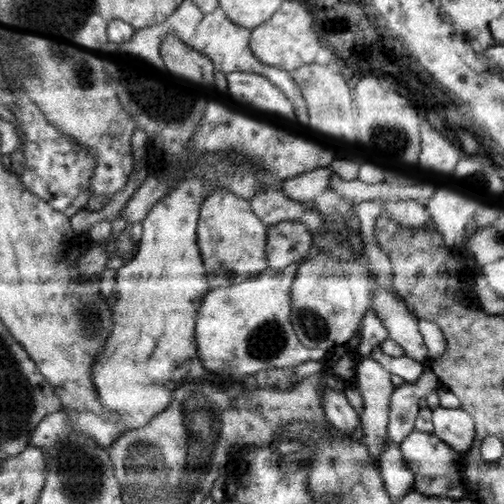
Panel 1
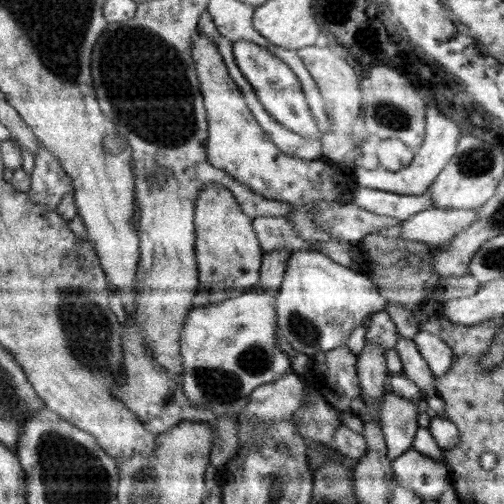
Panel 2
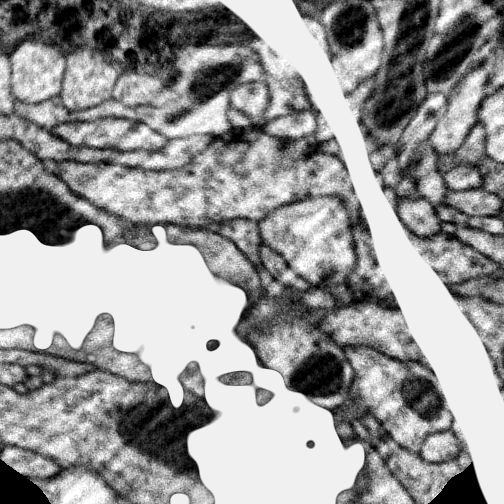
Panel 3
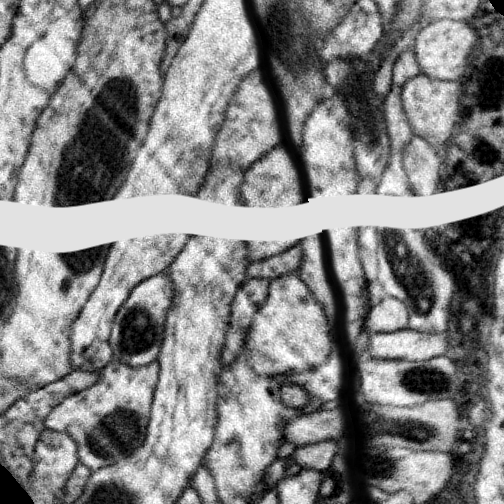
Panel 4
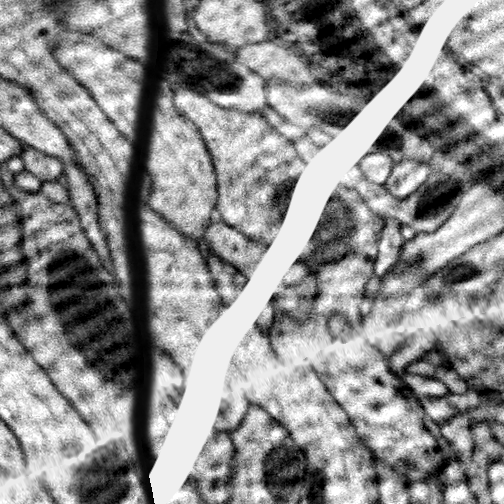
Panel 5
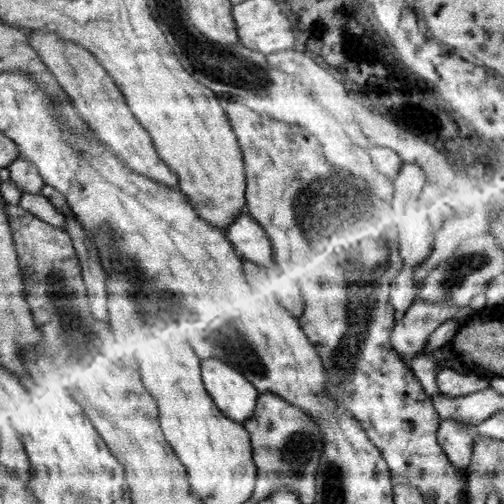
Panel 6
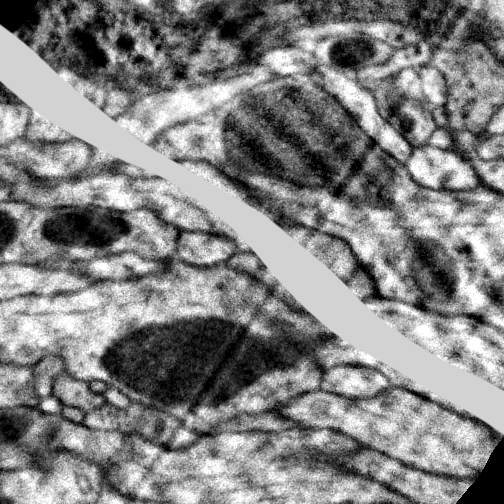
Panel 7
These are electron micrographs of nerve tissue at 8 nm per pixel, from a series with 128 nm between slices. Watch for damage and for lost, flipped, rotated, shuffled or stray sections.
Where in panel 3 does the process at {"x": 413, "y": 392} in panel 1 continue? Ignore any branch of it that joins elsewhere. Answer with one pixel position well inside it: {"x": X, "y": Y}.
{"x": 503, "y": 251}

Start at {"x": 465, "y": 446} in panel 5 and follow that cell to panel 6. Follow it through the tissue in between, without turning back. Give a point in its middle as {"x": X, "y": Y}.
{"x": 482, "y": 404}

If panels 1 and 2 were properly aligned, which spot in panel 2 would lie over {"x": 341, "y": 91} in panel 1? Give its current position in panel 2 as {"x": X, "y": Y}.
{"x": 347, "y": 71}

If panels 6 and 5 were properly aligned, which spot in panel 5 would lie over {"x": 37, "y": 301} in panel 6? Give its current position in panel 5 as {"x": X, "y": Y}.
{"x": 49, "y": 291}

